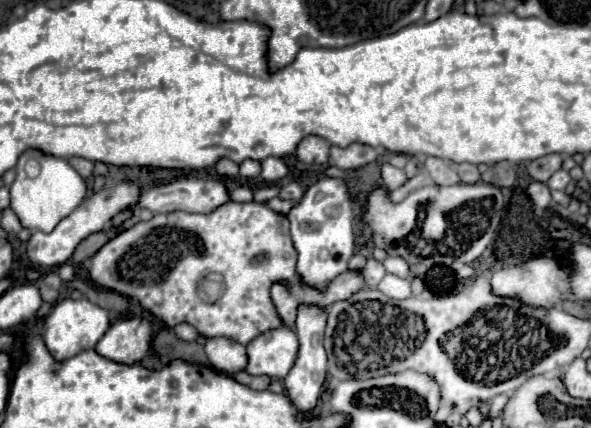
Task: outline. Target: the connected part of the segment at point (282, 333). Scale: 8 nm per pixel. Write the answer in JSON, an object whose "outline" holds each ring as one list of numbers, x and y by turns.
{"outline":[[274,328,260,336,256,336,248,346,248,368,246,372,252,376,266,374,270,378,284,380,284,376,290,372,292,364,296,362,298,352,298,340,296,334,286,328]]}

